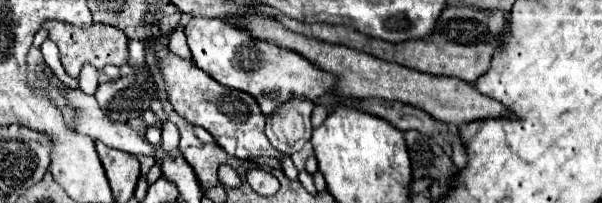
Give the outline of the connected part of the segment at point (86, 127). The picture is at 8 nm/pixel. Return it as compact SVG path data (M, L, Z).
M64 88L64 92L68 96L70 106L76 108L76 118L74 118L76 132L86 134L92 140L100 140L110 148L120 148L120 150L134 154L134 156L146 154L146 156L156 158L158 146L148 144L126 122L112 122L100 110L94 96L88 96L82 90L72 90L72 88Z

